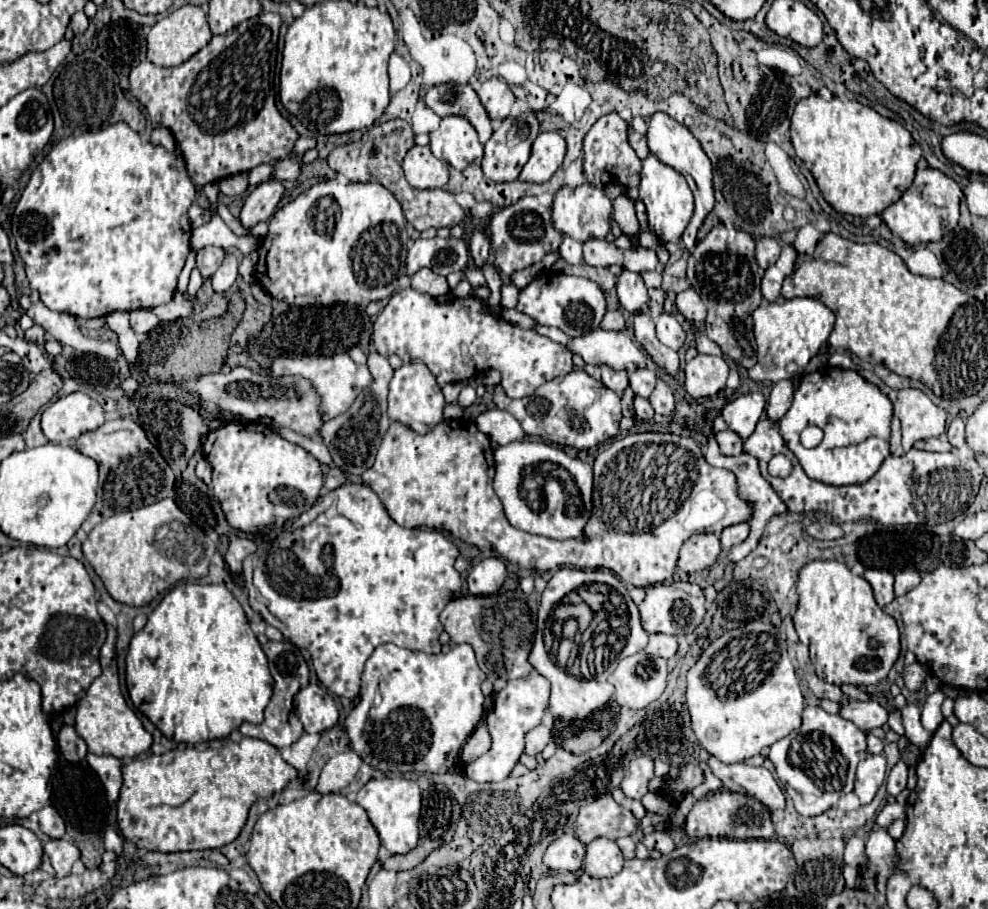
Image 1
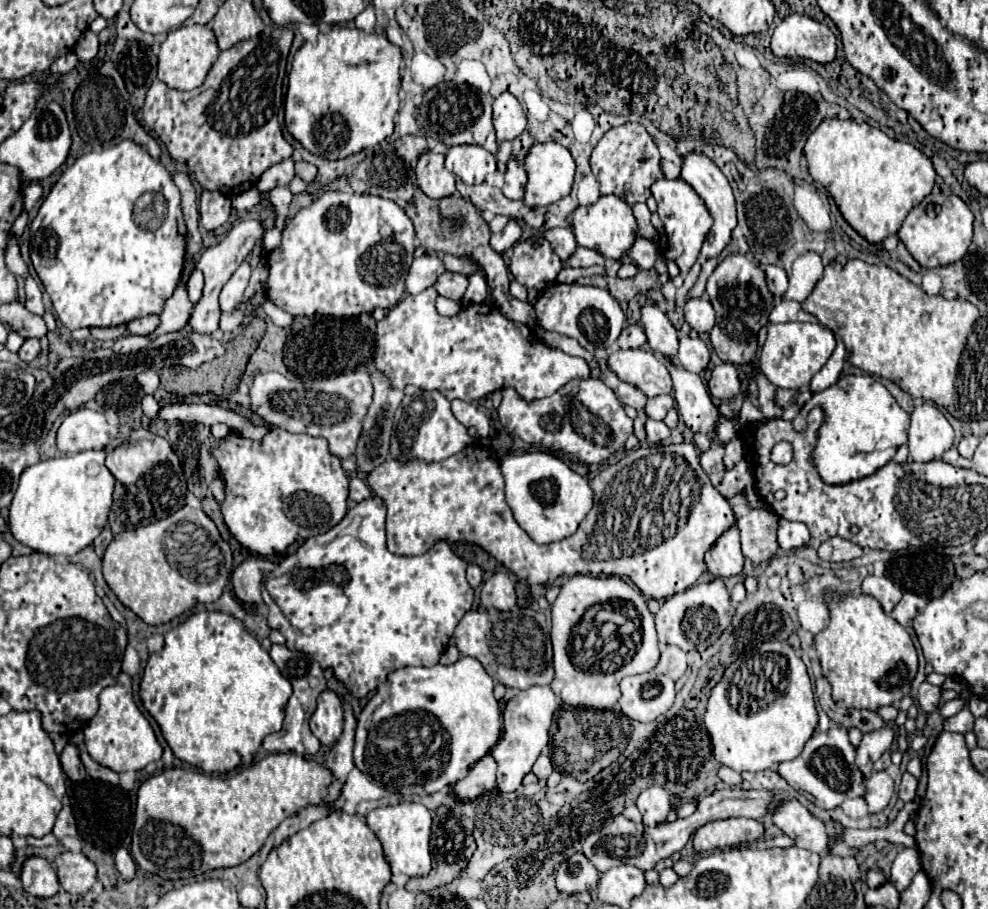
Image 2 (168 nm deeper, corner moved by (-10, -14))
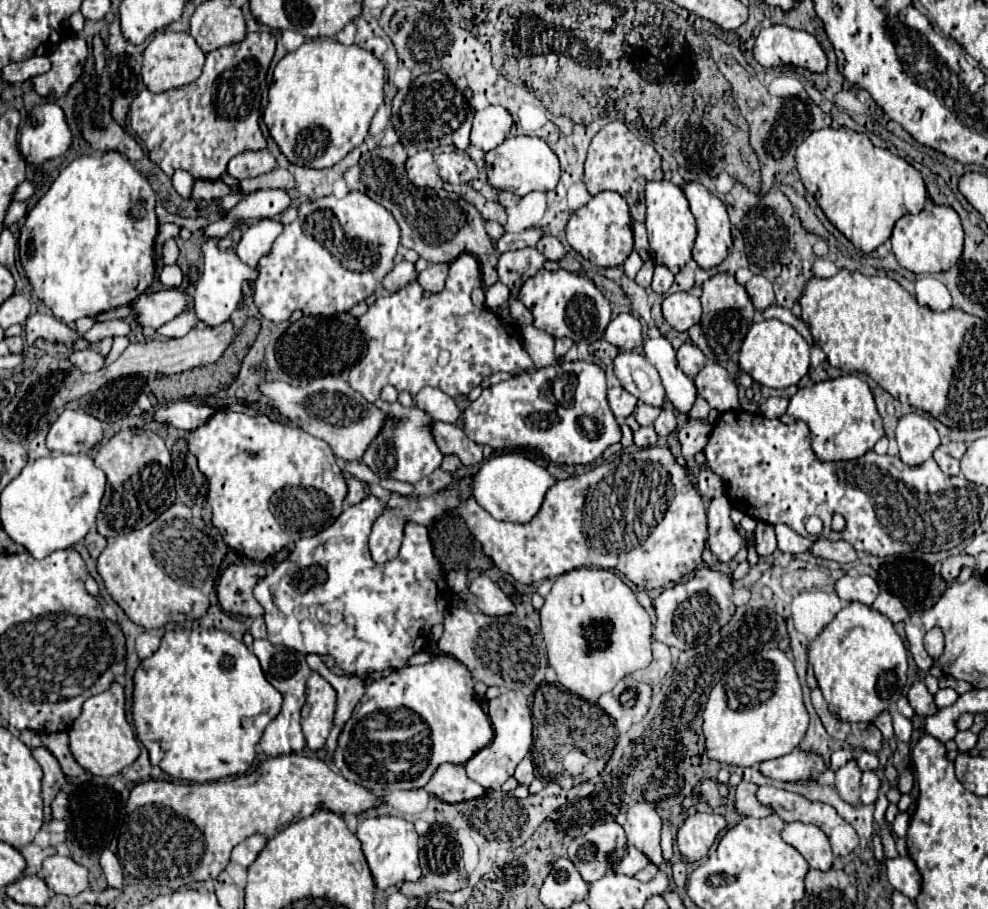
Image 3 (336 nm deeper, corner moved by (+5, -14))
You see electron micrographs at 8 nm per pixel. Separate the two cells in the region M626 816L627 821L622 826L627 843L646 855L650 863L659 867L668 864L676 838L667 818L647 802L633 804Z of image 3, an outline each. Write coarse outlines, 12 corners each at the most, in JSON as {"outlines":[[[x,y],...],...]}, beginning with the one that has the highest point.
{"outlines":[[[638,802],[622,826],[627,843],[663,867],[661,820],[655,805]],[[663,817],[660,843],[664,863],[673,855],[675,833]]]}

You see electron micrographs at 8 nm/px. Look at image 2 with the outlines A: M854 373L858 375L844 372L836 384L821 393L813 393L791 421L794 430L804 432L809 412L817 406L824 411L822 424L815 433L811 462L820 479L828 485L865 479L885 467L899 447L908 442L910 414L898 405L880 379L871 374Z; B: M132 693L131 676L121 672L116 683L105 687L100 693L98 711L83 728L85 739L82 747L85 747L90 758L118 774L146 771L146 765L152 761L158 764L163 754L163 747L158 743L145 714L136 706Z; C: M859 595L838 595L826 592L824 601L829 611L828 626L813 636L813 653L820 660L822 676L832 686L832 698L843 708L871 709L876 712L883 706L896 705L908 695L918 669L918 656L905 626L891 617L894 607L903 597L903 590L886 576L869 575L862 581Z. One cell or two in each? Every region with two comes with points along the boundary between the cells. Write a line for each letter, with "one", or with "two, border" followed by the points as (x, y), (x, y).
A: one
B: one
C: two, border (861, 593), (873, 596), (881, 608), (890, 615)

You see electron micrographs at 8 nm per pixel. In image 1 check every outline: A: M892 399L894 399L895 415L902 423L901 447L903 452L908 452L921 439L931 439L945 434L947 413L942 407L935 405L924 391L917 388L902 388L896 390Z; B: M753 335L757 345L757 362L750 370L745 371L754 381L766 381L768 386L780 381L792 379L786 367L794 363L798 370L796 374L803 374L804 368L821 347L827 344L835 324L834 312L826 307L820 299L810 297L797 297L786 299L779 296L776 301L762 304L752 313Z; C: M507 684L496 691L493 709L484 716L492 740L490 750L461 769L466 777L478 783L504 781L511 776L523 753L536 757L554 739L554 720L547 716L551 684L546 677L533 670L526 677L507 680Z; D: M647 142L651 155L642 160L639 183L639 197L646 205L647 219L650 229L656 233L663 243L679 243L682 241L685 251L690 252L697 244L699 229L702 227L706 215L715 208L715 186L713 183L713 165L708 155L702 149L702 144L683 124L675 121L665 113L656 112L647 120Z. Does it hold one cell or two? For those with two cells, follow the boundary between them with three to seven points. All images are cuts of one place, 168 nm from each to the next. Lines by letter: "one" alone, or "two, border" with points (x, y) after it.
A: one
B: one
C: two, border (546, 715), (541, 722), (525, 735), (525, 752)
D: two, border (651, 155), (675, 168), (683, 176), (692, 193), (694, 209), (680, 237), (681, 240)

